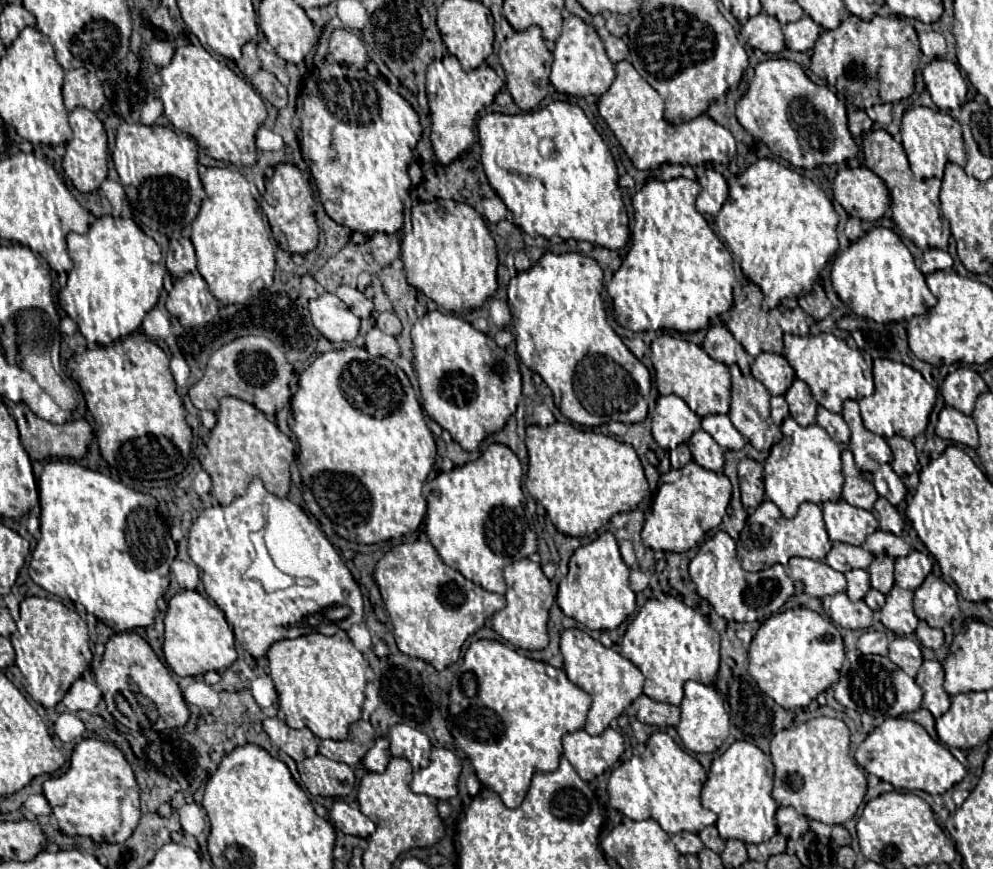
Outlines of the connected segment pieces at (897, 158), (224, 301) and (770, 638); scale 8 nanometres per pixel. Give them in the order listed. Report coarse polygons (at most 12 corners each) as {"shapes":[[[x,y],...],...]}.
{"shapes":[[[885,129],[863,141],[892,219],[919,249],[947,249],[939,179],[917,181]],[[208,168],[193,221],[199,273],[220,307],[273,285],[257,188]],[[799,607],[771,615],[749,675],[785,709],[839,679],[839,629]]]}

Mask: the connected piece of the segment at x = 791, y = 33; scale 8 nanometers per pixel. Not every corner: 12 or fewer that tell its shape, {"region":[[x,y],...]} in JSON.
{"region":[[809,15],[785,25],[785,45],[809,53],[819,25]]}

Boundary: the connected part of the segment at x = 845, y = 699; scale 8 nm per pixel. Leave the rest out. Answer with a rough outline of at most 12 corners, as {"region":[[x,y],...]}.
{"region":[[861,655],[835,699],[871,717],[921,707],[923,691],[891,659]]}

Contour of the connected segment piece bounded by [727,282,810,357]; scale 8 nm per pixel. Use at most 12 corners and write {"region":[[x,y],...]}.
{"region":[[751,282],[727,323],[751,357],[781,353],[785,333],[809,333],[800,307],[761,309]]}

